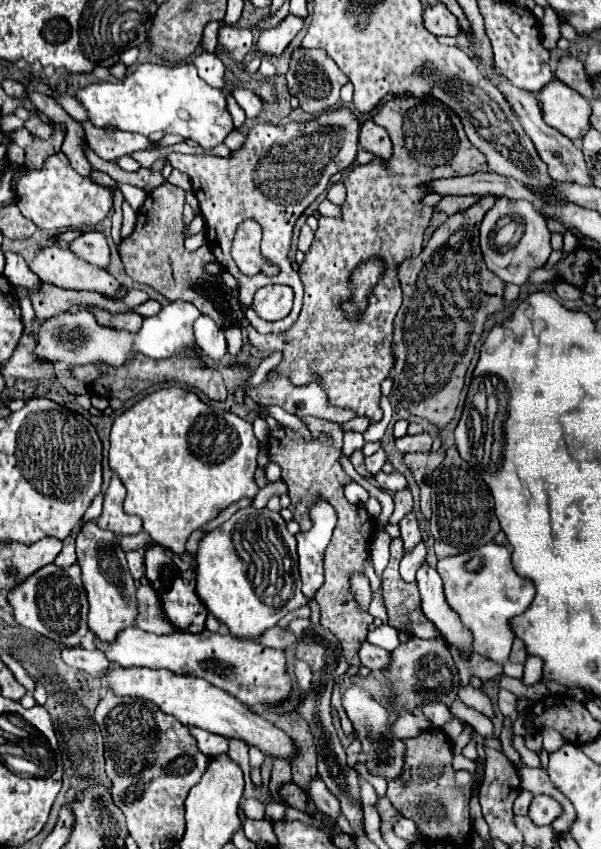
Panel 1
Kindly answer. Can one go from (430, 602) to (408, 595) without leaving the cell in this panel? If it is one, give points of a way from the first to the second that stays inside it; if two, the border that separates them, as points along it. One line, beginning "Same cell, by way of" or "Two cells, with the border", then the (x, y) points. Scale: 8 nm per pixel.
Two cells, with the border (416, 582), (420, 593), (419, 607), (422, 609), (422, 612), (425, 614), (425, 617), (430, 622), (433, 622), (436, 628)

